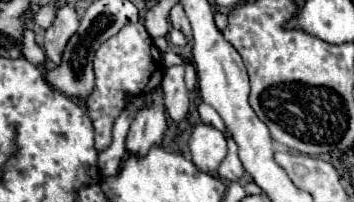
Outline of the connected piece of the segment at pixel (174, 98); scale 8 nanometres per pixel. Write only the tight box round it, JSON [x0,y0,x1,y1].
[161,65,189,123]

